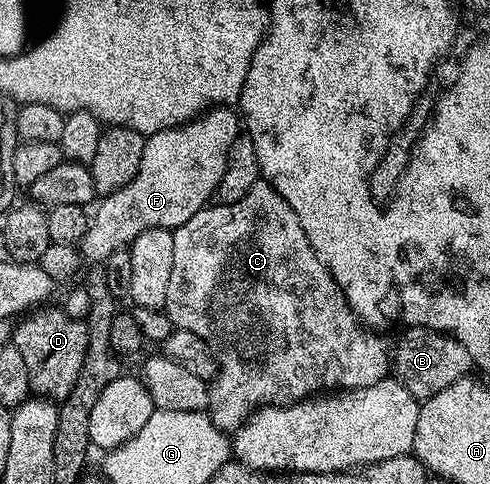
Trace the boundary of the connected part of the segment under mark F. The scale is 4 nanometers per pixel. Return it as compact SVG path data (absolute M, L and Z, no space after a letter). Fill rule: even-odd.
M214 107L183 125L148 134L139 175L96 202L97 210L92 210L85 238L79 243L82 258L89 263L104 263L111 251L132 245L143 231L172 231L187 223L191 215L214 200L225 174L229 149L242 129L242 122L232 108Z

